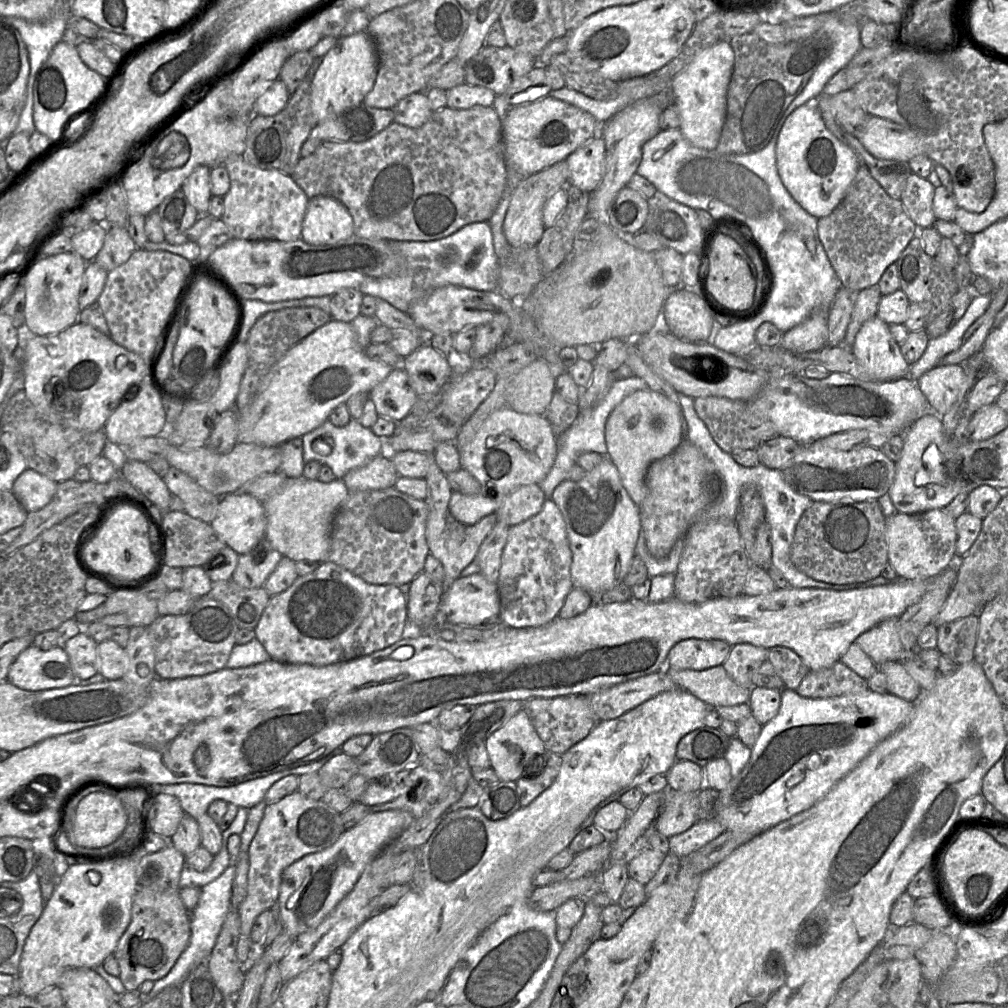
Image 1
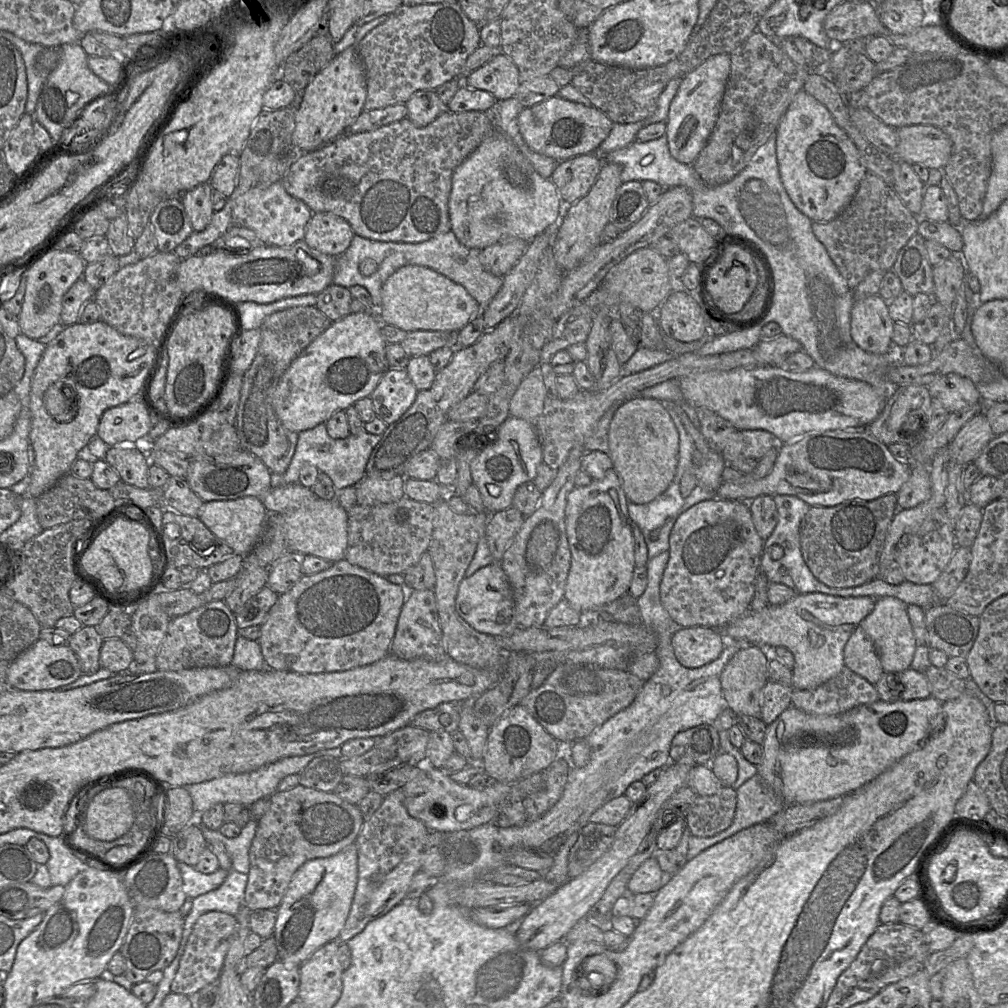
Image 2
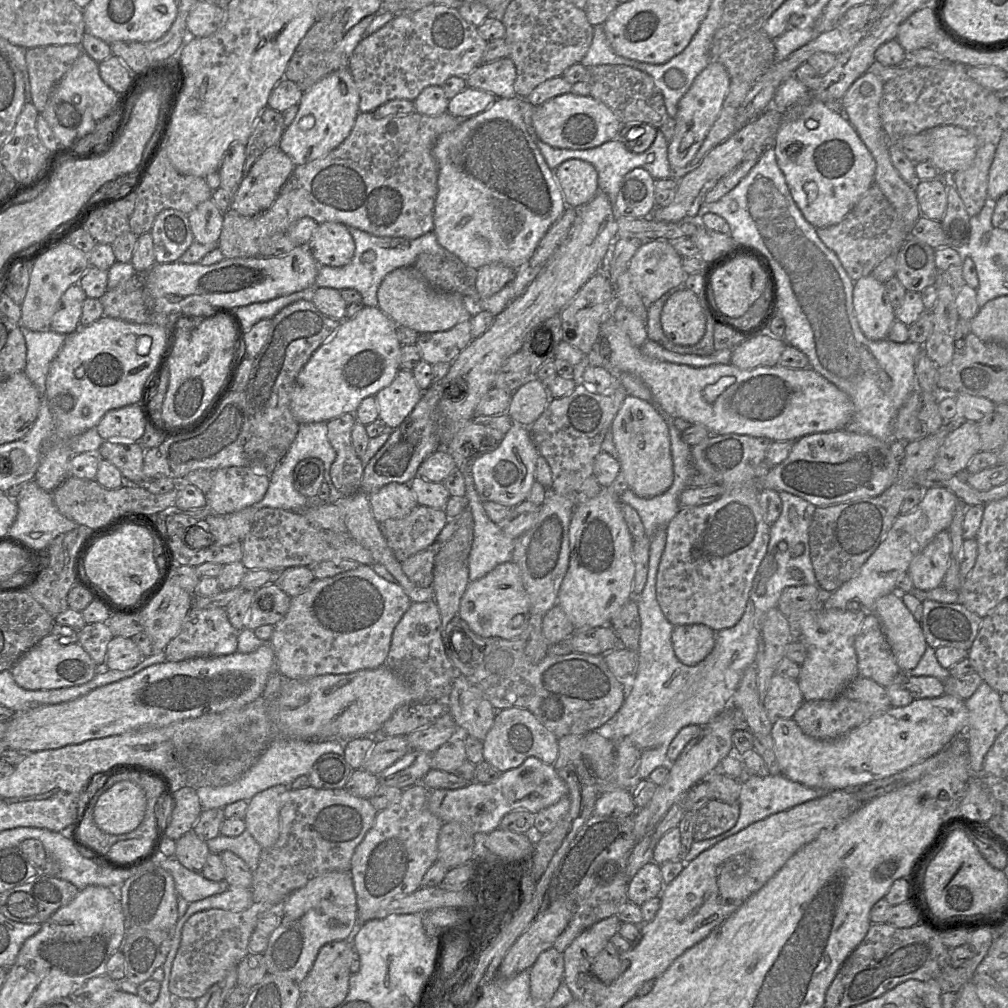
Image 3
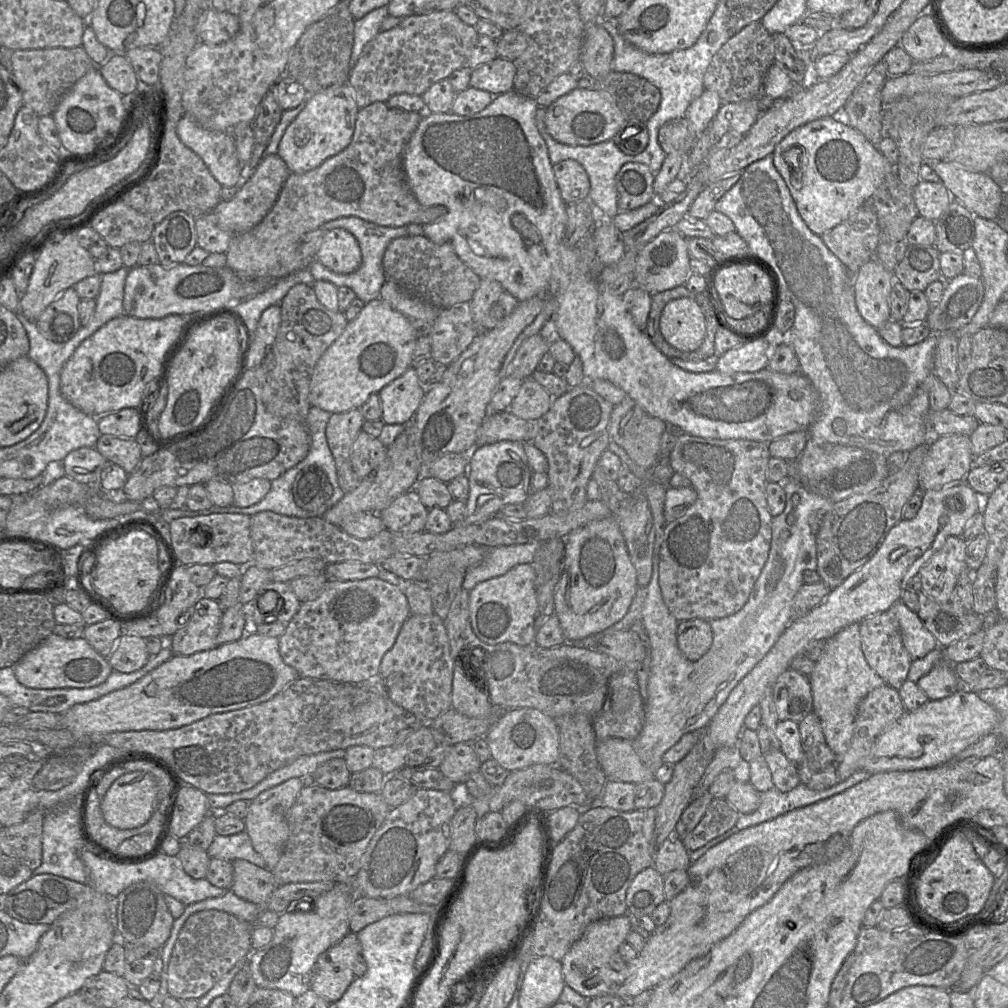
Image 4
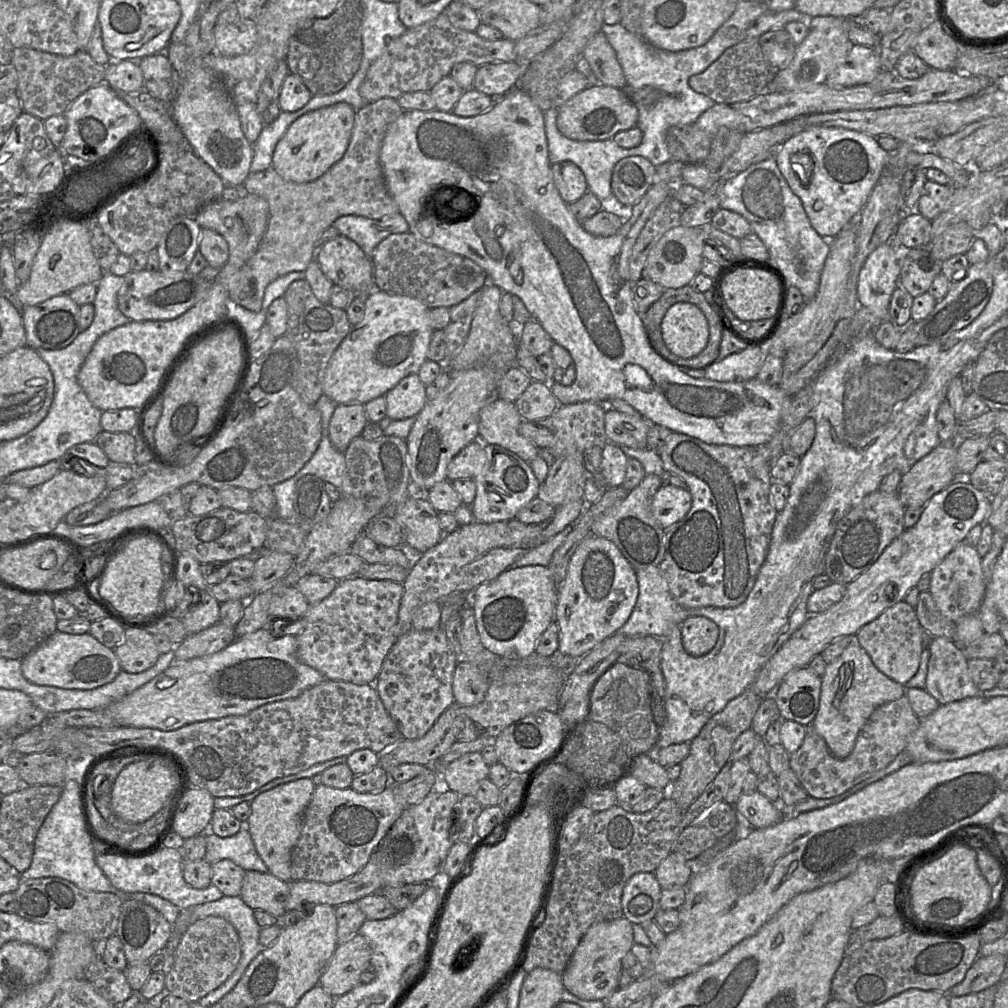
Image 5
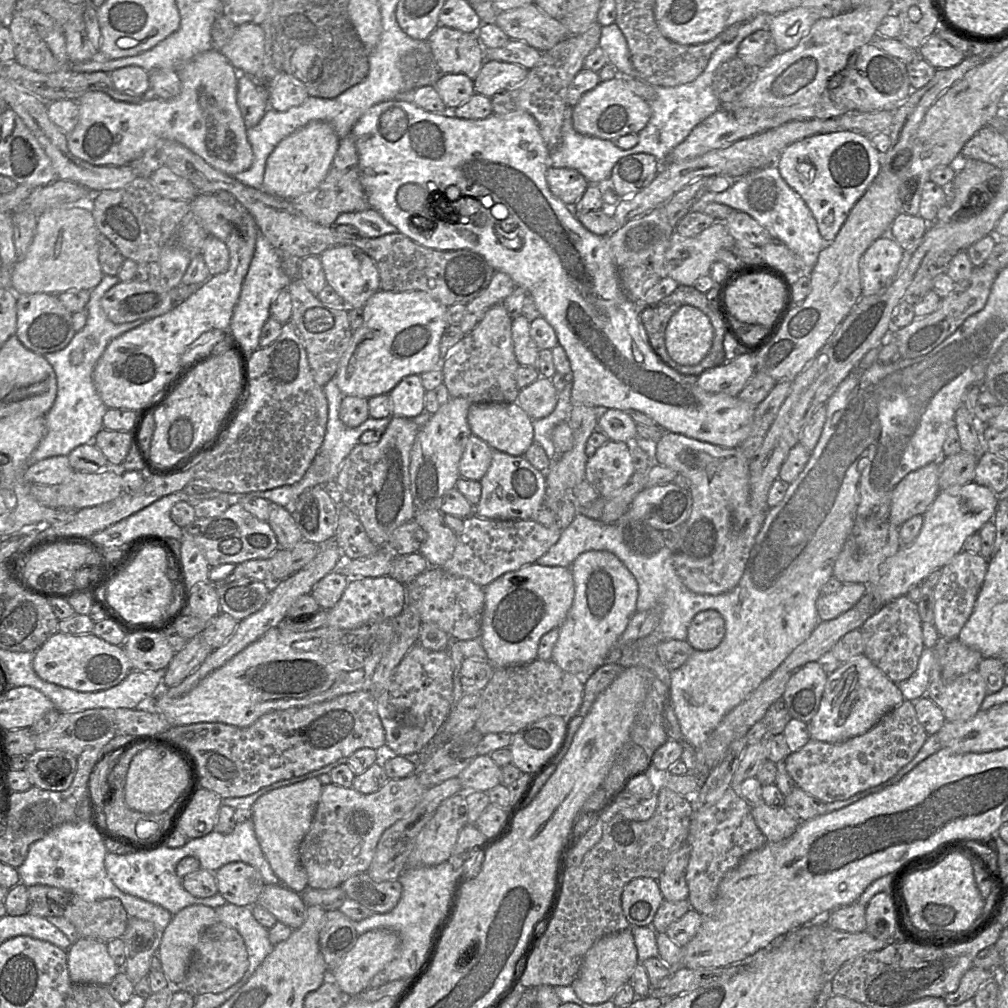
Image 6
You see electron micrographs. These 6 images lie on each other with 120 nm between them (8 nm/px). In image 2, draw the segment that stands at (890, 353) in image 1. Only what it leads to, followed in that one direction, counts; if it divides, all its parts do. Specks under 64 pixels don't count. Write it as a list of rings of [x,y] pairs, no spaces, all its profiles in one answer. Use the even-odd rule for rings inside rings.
[[[872,295],[856,301],[851,311],[851,336],[853,341],[863,350],[882,354],[893,347],[893,331],[895,321],[891,318],[888,303],[879,295]]]

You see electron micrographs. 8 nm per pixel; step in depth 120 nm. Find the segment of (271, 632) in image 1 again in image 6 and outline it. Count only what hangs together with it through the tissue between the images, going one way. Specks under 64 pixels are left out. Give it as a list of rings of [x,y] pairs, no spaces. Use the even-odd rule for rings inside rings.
[[[389,575],[351,578],[339,601],[328,610],[326,625],[339,629],[354,629],[365,624],[393,619],[404,608],[404,586]]]

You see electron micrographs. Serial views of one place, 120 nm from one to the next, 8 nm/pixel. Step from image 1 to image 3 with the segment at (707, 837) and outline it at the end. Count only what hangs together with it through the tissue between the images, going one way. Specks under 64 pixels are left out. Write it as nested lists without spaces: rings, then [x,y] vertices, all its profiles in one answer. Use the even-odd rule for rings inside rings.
[[[751,775],[746,782],[742,783],[739,797],[740,815],[734,827],[710,839],[702,841],[694,840],[686,857],[681,860],[683,863],[689,863],[694,860],[701,852],[709,849],[724,839],[737,834],[739,831],[745,829],[749,825],[763,820],[773,814],[789,810],[797,805],[817,799],[826,792],[829,791],[823,791],[817,788],[805,786],[799,782],[788,779],[783,775]]]

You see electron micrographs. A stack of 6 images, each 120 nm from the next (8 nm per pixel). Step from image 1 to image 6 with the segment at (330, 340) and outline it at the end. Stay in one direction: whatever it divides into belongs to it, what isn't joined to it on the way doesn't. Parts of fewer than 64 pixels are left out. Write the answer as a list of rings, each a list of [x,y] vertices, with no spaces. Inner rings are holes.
[[[378,290],[363,307],[363,322],[352,332],[335,374],[343,396],[370,398],[389,392],[405,376],[441,368],[441,336],[448,326],[447,307],[424,291]]]

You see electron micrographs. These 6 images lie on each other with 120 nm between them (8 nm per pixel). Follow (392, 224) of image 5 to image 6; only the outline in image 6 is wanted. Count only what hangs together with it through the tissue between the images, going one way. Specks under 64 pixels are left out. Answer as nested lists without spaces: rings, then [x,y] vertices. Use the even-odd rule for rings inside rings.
[[[371,208],[359,212],[340,214],[335,220],[335,225],[353,226],[359,231],[360,237],[364,238],[376,238],[386,234],[398,233],[395,226]]]

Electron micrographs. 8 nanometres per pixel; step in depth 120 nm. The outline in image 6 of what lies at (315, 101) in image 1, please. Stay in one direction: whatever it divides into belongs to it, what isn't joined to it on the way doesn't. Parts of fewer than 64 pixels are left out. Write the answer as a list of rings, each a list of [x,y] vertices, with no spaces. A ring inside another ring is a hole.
[[[316,121],[284,138],[269,155],[263,180],[263,190],[286,200],[304,195],[325,179],[339,148],[340,139],[327,122]]]

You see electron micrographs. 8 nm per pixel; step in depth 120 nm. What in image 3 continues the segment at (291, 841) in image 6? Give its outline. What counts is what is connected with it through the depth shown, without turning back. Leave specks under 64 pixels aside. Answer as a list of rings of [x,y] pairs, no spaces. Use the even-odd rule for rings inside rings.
[[[276,785],[256,794],[248,802],[246,830],[262,848],[273,846],[280,834],[280,808],[290,786]]]

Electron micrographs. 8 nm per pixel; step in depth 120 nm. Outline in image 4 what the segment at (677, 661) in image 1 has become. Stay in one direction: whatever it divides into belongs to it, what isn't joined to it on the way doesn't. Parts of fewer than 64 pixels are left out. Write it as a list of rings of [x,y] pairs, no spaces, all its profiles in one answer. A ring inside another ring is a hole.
[[[700,618],[680,621],[676,636],[681,653],[690,661],[702,658],[713,643],[713,631],[710,623]]]

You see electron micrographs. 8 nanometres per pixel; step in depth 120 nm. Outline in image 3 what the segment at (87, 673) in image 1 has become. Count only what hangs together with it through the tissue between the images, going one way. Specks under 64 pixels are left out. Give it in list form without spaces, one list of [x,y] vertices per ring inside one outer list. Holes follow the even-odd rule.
[[[107,623],[86,624],[78,632],[78,643],[89,654],[99,669],[105,667],[105,658],[110,641],[114,638]]]

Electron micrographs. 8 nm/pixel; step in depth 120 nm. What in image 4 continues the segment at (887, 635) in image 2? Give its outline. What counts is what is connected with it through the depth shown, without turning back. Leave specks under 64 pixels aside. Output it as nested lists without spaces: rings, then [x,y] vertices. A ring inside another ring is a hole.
[[[901,600],[890,609],[898,619],[904,646],[913,660],[922,658],[933,649],[940,647],[918,614],[910,610]]]

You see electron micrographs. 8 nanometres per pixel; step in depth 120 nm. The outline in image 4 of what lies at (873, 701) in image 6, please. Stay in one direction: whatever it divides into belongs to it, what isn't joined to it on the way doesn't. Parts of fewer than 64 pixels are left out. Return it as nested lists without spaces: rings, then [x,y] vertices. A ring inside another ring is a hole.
[[[853,623],[825,641],[824,651],[815,663],[809,681],[813,694],[813,712],[818,716],[830,749],[845,753],[851,744],[858,706],[877,687],[887,685],[868,664],[861,646],[860,623]]]

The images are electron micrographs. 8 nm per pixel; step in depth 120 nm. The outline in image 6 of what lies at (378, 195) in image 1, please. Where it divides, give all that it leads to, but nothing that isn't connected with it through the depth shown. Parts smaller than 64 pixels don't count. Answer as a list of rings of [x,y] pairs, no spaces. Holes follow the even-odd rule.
[[[348,134],[340,140],[338,151],[325,179],[312,191],[293,199],[293,206],[306,218],[322,226],[335,226],[335,220],[340,214],[369,209],[367,196],[359,180],[358,163],[354,139]]]

